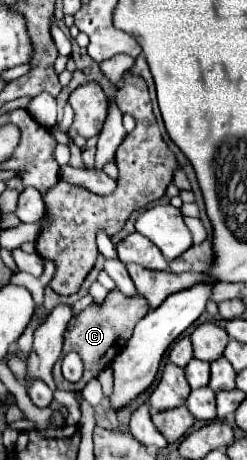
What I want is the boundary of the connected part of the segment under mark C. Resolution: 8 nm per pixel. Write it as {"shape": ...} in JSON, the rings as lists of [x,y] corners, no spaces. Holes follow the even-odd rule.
{"shape":[[[119,289],[111,291],[105,299],[103,305],[89,305],[83,313],[75,315],[67,327],[67,333],[63,337],[63,355],[67,355],[69,351],[77,351],[83,359],[83,377],[77,383],[69,383],[65,381],[65,377],[61,375],[59,363],[55,365],[53,377],[57,383],[57,389],[65,389],[65,391],[81,391],[91,379],[97,377],[102,366],[108,366],[112,363],[113,358],[127,344],[133,333],[133,327],[137,325],[139,319],[143,319],[149,311],[149,305],[143,297],[137,295],[137,299],[127,299]],[[119,339],[119,341],[118,341]]]}

